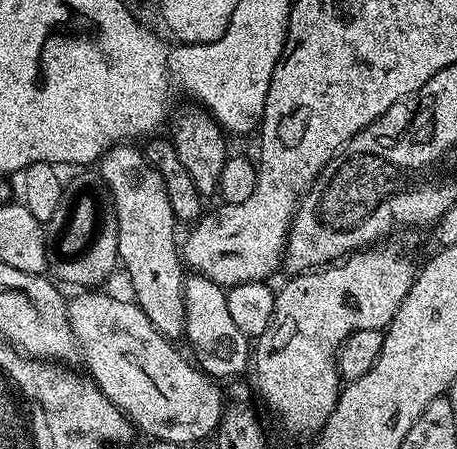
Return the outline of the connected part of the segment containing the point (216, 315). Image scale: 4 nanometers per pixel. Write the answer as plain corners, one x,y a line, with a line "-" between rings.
189,275
184,281
185,300
184,316
186,317
185,341
190,341
189,353
193,361
203,374
209,374
211,379
222,380
218,378
234,378
237,374
242,374
252,362
252,342
247,338
244,332
240,332
240,327
232,320
232,315
228,312
228,300
226,290
217,285
214,281
208,280
202,275

